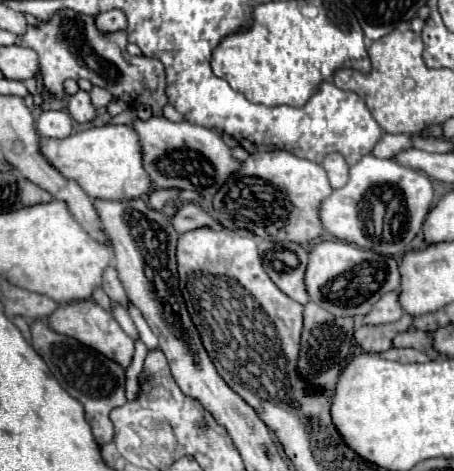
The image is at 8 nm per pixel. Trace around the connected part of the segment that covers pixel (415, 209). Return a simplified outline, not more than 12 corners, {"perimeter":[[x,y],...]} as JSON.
{"perimeter":[[366,155],[322,201],[328,235],[398,257],[432,183]]}

